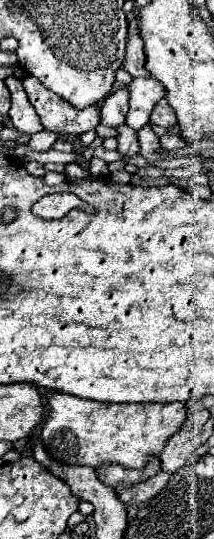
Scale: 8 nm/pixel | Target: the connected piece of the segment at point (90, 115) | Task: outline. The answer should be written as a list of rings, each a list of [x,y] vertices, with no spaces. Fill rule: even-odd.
[[[25,76],[23,88],[29,96],[29,102],[37,110],[37,116],[41,118],[41,124],[45,126],[45,130],[79,136],[87,130],[95,130],[95,126],[101,122],[99,106],[73,110],[69,102],[65,102],[55,92],[49,92],[35,76]]]

